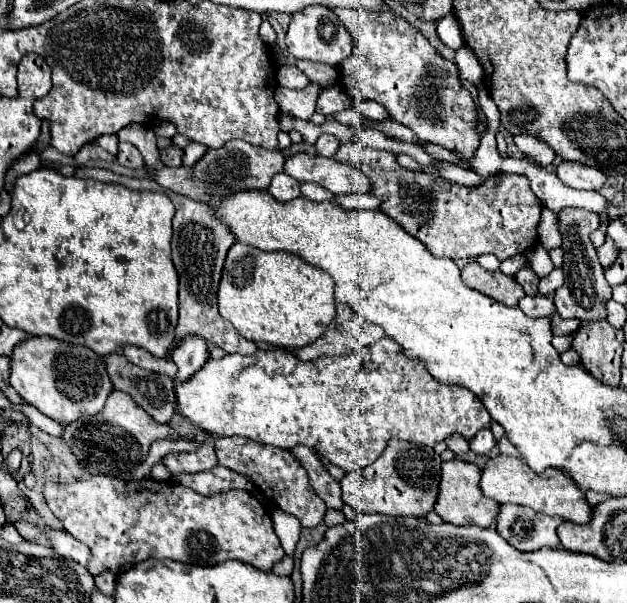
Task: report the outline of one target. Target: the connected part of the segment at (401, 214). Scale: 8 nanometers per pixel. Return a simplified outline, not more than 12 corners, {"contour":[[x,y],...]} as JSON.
{"contour":[[363,147],[379,211],[435,257],[537,243],[523,175],[461,187]]}

